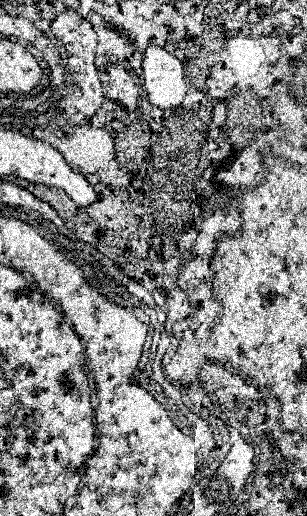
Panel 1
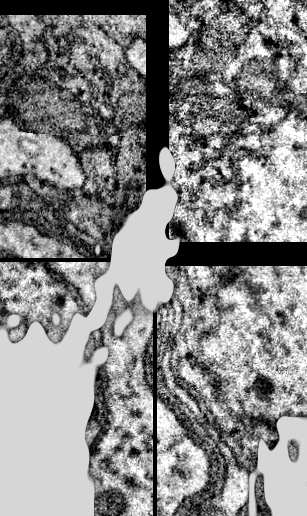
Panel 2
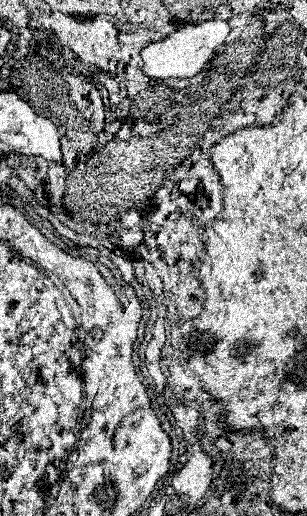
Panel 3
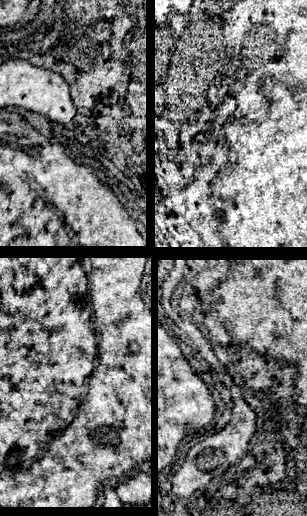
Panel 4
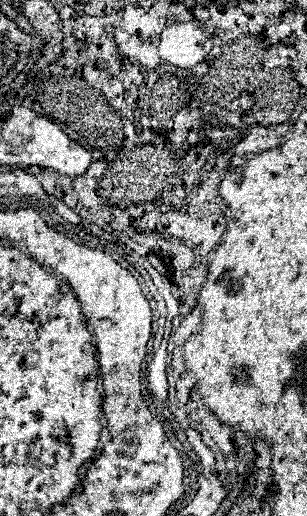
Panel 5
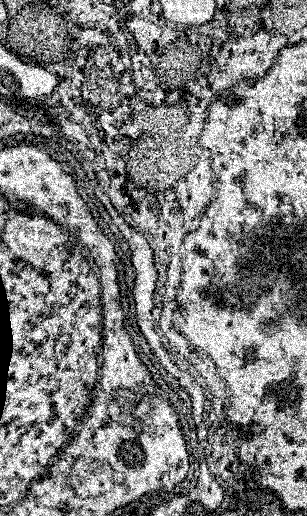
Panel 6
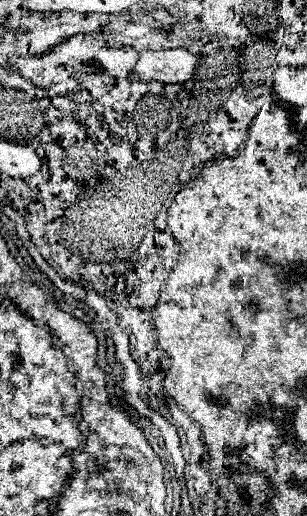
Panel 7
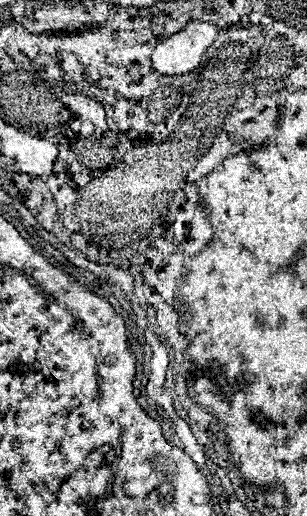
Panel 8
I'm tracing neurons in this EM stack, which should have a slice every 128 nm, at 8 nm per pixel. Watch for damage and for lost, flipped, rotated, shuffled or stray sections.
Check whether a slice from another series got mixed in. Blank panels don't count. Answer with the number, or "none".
none

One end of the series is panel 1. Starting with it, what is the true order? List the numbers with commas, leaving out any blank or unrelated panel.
1, 4, 2, 5, 3, 8, 7, 6

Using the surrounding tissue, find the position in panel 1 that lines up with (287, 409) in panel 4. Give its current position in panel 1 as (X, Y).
(273, 442)

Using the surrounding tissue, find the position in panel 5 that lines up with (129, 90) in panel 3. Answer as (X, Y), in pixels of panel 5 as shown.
(152, 77)

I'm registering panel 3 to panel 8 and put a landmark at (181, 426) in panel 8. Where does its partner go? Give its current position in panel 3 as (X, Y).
(167, 393)

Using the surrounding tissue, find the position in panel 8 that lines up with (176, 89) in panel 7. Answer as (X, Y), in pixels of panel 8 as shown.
(189, 75)

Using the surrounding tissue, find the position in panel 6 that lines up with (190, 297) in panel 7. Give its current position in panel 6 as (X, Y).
(231, 241)

